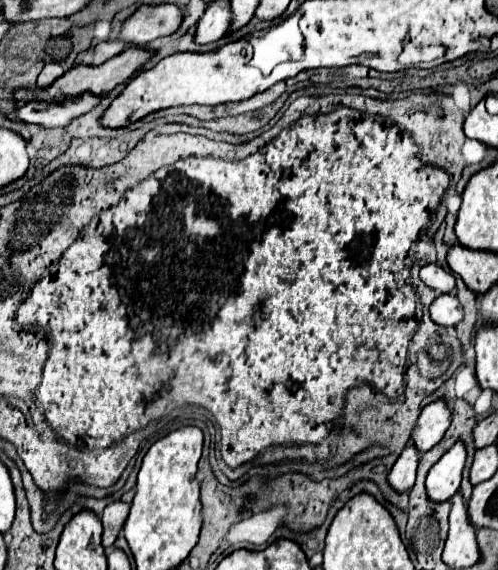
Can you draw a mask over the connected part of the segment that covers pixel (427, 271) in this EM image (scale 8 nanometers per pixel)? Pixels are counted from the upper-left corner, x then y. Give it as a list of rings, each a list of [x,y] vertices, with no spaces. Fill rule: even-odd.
[[[435,263],[425,265],[421,269],[421,279],[437,293],[451,293],[455,289],[455,277]]]

